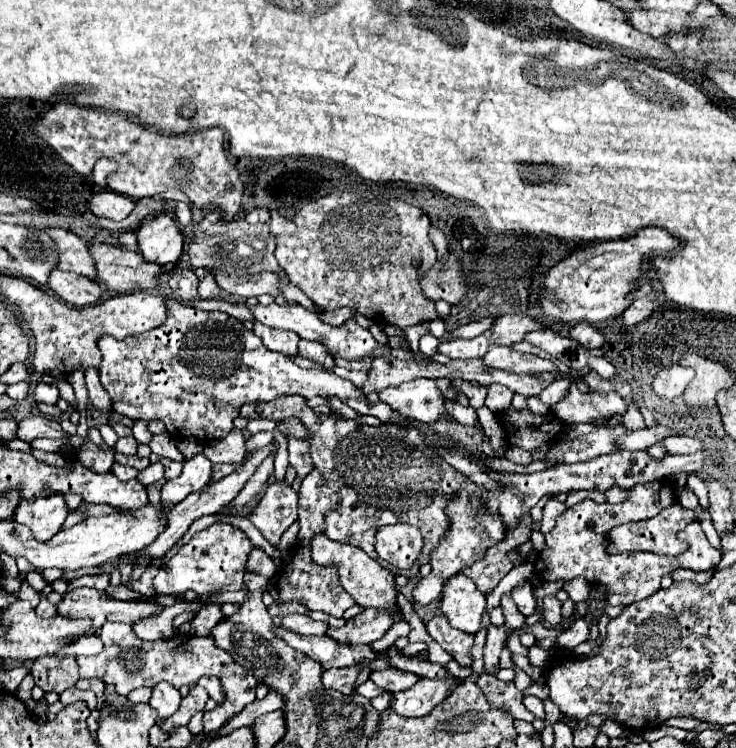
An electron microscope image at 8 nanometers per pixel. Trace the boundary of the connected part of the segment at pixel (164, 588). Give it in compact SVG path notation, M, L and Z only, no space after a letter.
M216 523L196 533L154 577L154 589L158 595L172 595L182 591L196 591L198 595L212 591L238 591L244 583L244 569L254 545L246 533L228 523Z

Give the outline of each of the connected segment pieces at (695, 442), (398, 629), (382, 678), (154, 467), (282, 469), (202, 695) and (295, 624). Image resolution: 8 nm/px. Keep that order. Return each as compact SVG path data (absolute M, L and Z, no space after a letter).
M666 437L662 441L664 449L668 455L690 455L690 453L696 453L696 451L702 451L706 449L704 443L698 439L698 437Z
M406 621L395 623L381 639L371 645L376 651L387 649L394 644L398 637L407 637L410 631L411 627Z
M390 667L390 669L382 669L382 671L372 673L370 679L380 689L386 689L386 691L394 693L394 691L402 691L402 689L412 687L412 683L416 683L420 677L416 677L414 673L408 673L408 671L400 671L400 669Z
M152 463L152 465L148 465L144 471L138 473L138 481L140 481L142 485L146 485L146 487L158 483L162 477L164 477L164 467L162 467L162 463Z
M274 431L274 439L278 443L278 453L276 453L276 481L282 481L288 469L288 449L286 449L286 437L280 435L280 431Z
M196 685L196 687L192 687L190 693L182 699L180 709L176 711L176 715L172 715L172 717L166 719L166 721L158 721L158 725L160 725L162 729L166 729L166 731L170 731L170 729L174 729L174 727L180 727L180 725L188 725L188 721L190 721L190 717L192 717L194 713L204 711L206 701L208 701L208 693L206 693L202 687Z
M286 615L280 619L282 627L300 633L300 635L324 635L326 623L324 621L314 621L308 615Z

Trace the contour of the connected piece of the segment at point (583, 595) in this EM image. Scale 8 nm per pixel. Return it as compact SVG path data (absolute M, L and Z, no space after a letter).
M572 579L564 583L564 591L570 595L574 603L580 603L590 597L590 583L586 579Z

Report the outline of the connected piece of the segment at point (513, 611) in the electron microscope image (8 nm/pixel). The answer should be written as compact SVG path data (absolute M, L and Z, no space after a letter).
M508 593L508 595L504 595L504 599L501 599L500 607L502 611L504 611L506 627L510 627L510 629L520 629L520 627L524 625L526 617L518 611L518 607L516 607L516 605L512 605L512 597L510 597L510 593Z

